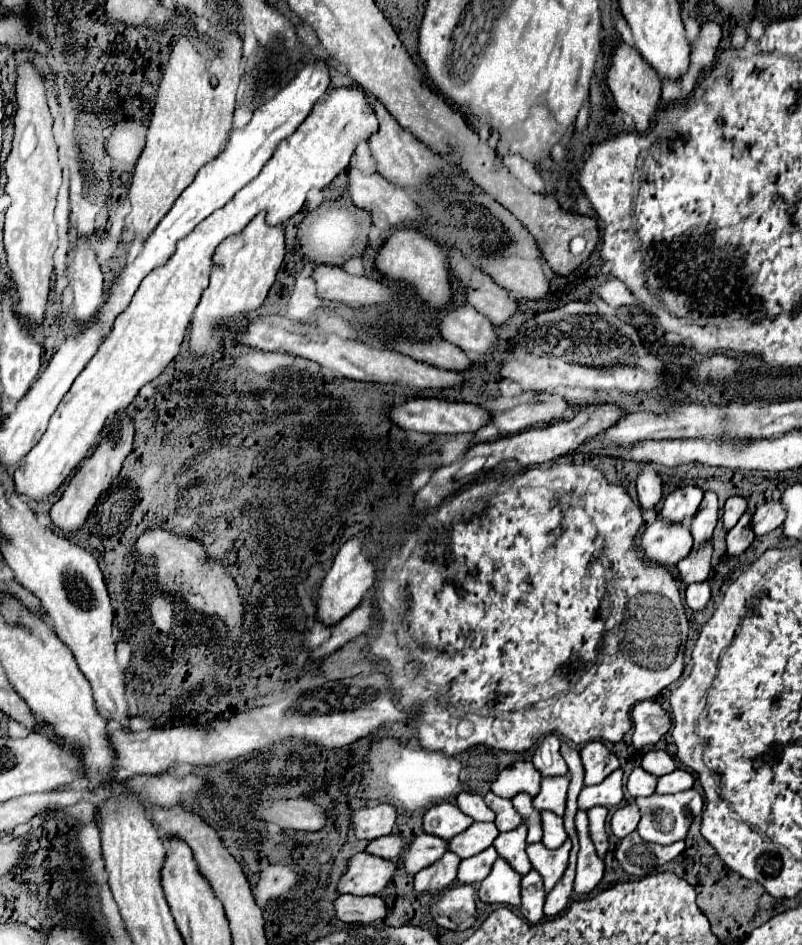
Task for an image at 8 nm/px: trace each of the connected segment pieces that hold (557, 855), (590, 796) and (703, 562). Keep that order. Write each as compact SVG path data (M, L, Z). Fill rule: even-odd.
M567 839L557 849L547 849L542 842L533 843L527 847L529 861L531 861L533 869L537 869L543 875L547 891L551 891L561 881L561 877L567 869L569 851L571 851L571 839Z
M623 769L613 771L603 783L583 787L579 793L579 809L591 809L595 805L613 807L623 799Z
M709 543L707 547L701 547L699 551L691 553L687 559L679 561L677 563L677 571L679 571L679 579L685 583L685 585L691 585L691 583L703 583L707 581L707 575L711 571L711 551L713 551L713 545Z

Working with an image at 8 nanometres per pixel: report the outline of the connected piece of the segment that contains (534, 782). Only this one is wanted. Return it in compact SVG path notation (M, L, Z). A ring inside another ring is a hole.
M517 759L511 767L503 769L491 785L491 791L499 797L513 797L521 791L527 791L531 797L539 793L541 771L533 767L529 759Z

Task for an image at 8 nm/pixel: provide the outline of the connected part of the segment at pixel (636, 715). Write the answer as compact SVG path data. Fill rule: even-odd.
M643 701L633 707L633 737L631 743L635 749L647 749L655 745L671 727L667 711L655 701Z

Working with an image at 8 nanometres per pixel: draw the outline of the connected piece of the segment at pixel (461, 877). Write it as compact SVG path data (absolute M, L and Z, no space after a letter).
M487 847L485 851L481 851L479 855L475 857L469 857L469 859L463 859L461 865L459 865L459 875L457 875L457 881L459 883L481 883L481 879L485 879L497 859L497 851L495 847Z

